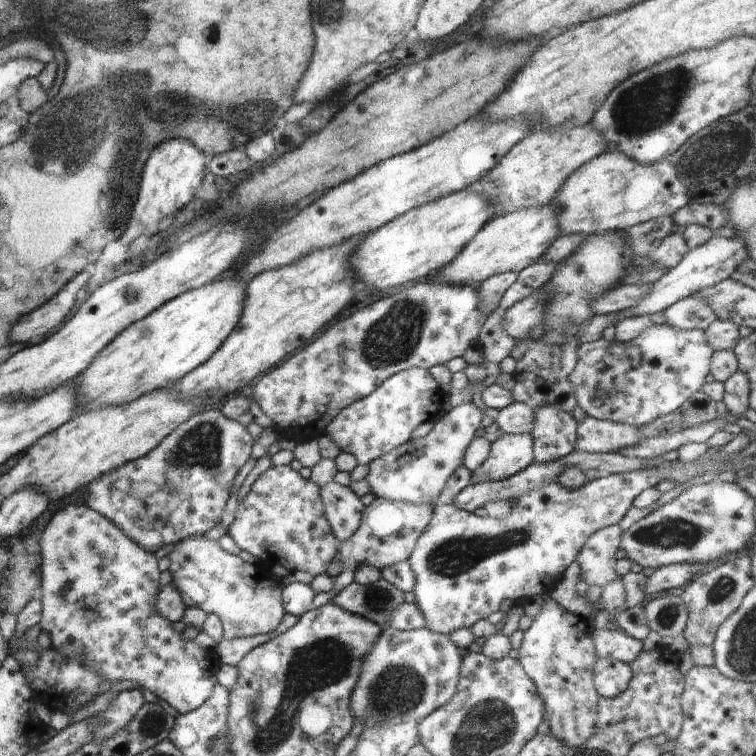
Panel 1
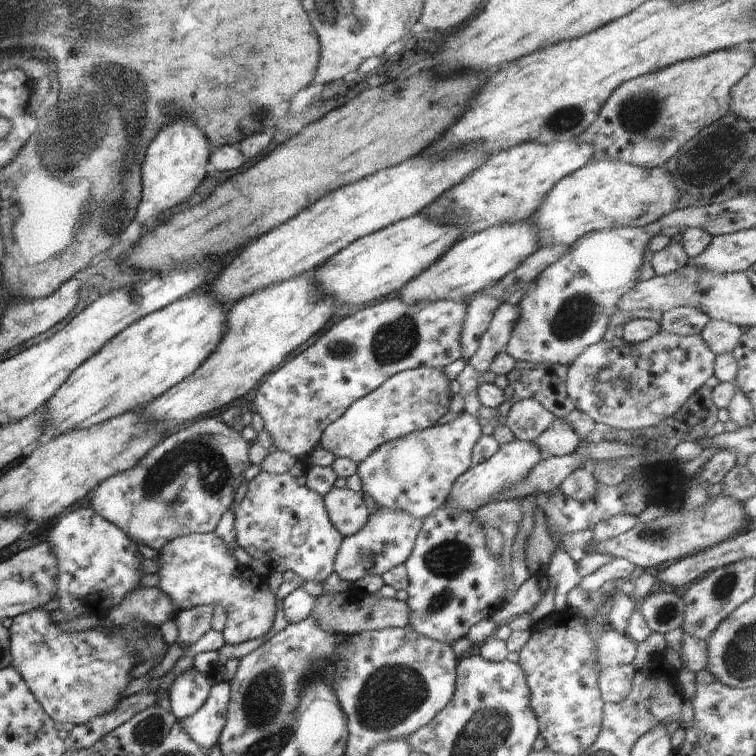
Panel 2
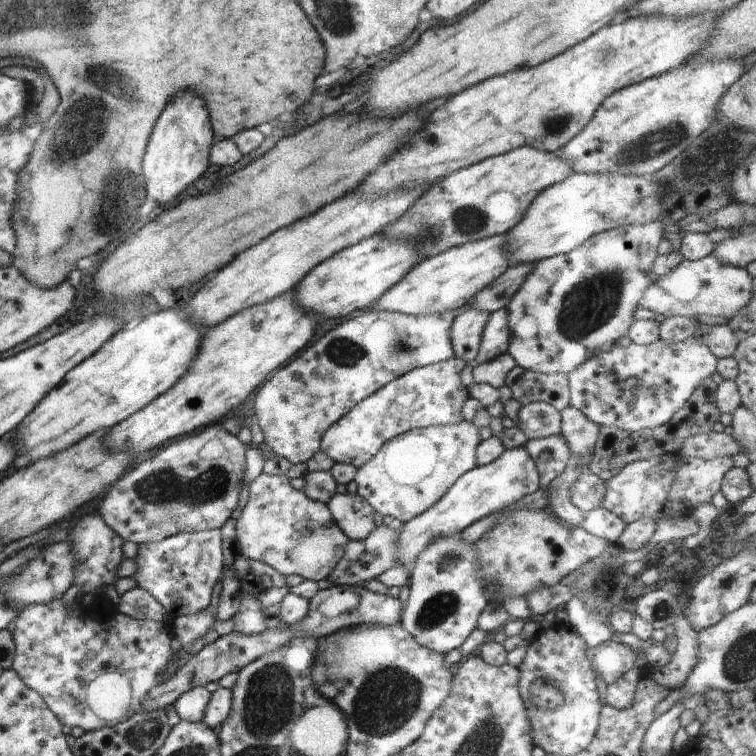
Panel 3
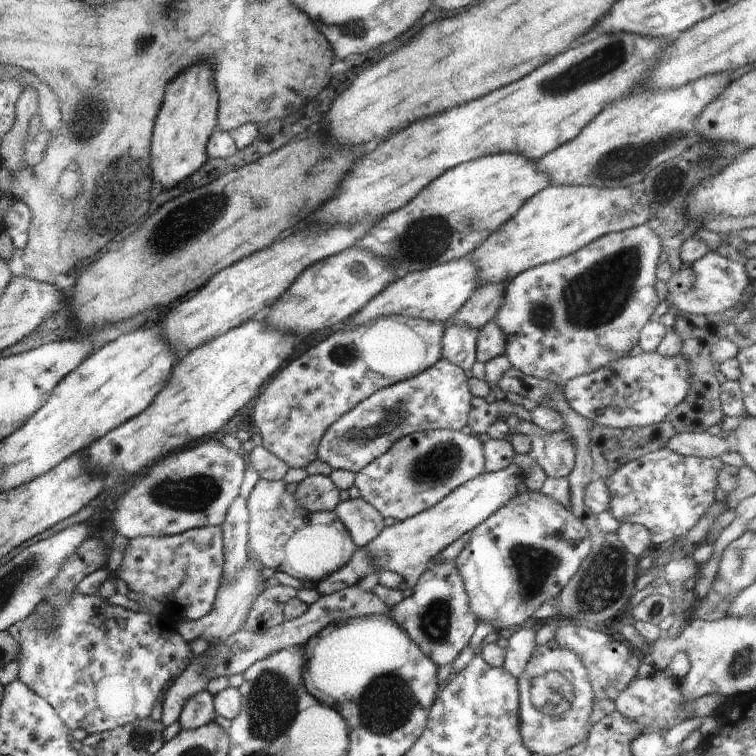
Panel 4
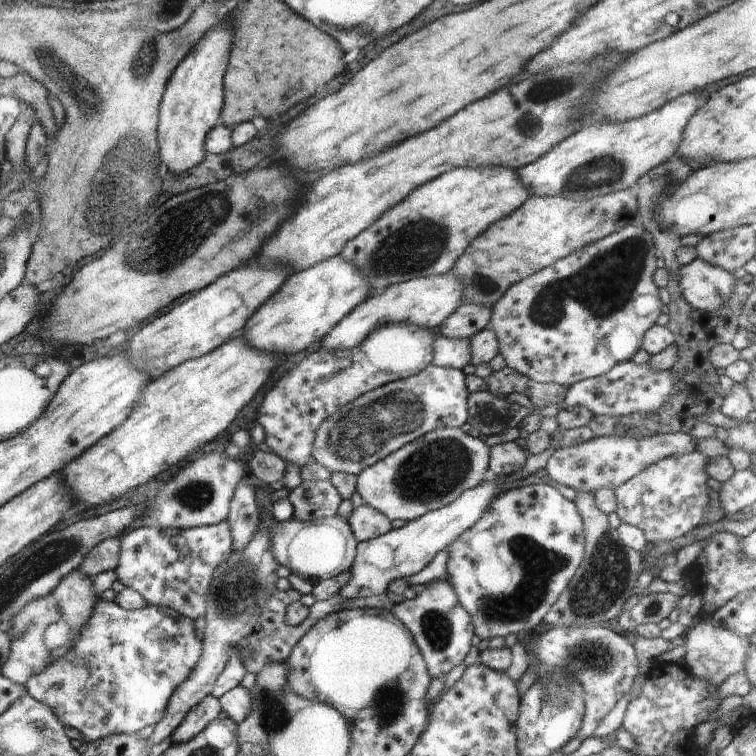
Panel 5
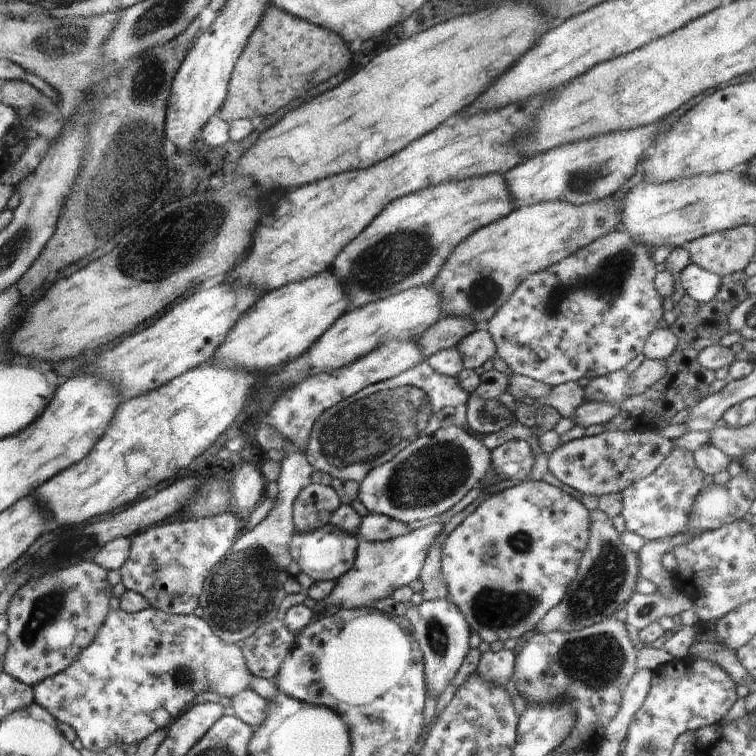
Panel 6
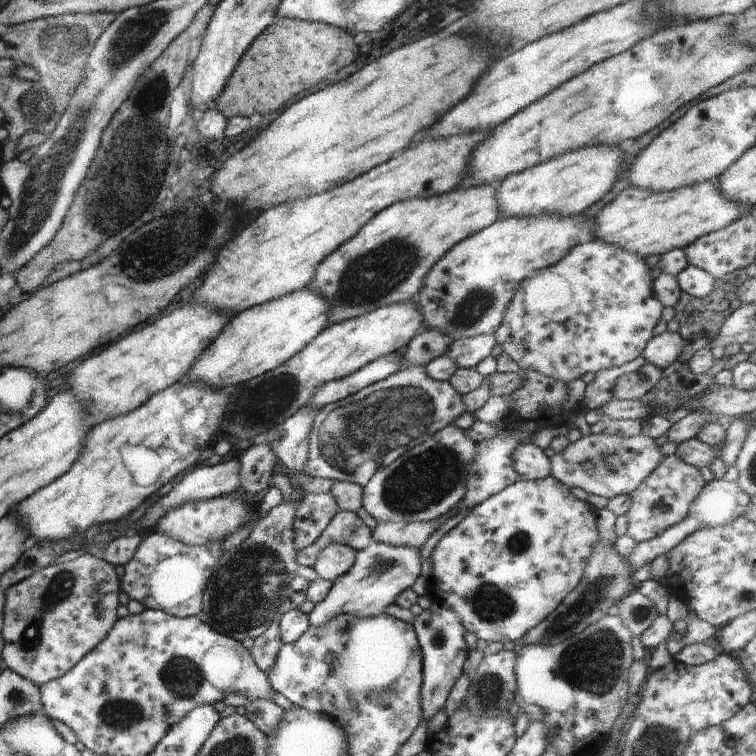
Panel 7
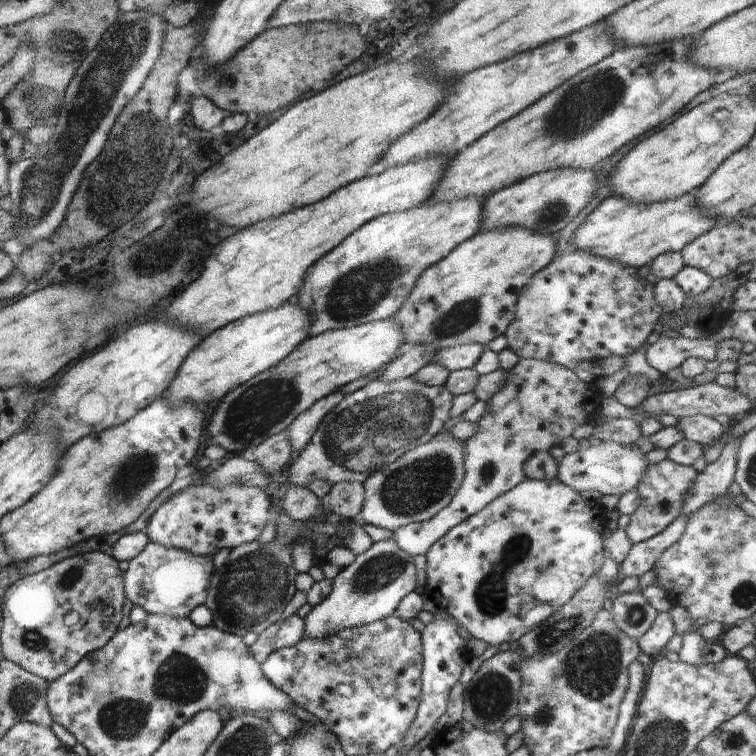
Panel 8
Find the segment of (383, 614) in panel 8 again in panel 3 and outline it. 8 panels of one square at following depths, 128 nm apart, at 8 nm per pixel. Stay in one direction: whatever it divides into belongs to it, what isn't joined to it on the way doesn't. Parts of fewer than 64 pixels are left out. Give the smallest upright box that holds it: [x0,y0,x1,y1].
[398,447,540,574]

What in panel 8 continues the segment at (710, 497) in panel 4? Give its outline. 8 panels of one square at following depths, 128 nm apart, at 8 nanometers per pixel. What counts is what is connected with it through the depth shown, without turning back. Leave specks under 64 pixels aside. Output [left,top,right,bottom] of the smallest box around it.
[625,459,698,544]

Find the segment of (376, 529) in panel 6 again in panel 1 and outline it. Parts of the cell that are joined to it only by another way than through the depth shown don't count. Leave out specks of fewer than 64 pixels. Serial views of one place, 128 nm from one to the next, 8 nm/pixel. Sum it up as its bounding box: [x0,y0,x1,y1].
[319,482,364,540]

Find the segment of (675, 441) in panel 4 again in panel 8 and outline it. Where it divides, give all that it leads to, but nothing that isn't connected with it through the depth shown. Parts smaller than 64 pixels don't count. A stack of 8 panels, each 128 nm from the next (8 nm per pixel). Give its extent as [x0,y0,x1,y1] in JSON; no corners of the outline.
[557,441,646,494]

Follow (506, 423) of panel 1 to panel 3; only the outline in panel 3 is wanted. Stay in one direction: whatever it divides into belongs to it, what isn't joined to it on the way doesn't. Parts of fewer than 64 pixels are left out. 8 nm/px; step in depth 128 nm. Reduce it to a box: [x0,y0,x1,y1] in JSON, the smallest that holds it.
[516,402,561,440]

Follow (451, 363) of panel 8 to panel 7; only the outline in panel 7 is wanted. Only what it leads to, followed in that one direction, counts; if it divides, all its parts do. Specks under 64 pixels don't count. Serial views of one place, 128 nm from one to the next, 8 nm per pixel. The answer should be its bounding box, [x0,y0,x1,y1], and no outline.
[446,334,496,369]

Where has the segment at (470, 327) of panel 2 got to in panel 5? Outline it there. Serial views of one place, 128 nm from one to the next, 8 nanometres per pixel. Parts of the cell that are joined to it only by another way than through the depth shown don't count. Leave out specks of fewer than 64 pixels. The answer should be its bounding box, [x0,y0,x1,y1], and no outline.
[432,336,470,370]

